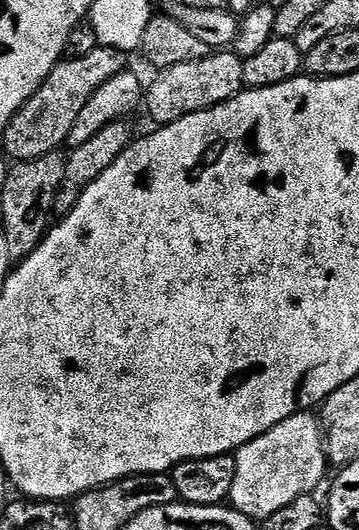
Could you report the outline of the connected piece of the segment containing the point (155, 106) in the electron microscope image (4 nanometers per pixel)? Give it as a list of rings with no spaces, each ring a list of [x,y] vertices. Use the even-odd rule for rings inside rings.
[[[211,52],[204,60],[191,60],[188,64],[176,64],[167,70],[158,70],[158,79],[149,83],[144,94],[144,110],[150,113],[154,124],[175,122],[189,114],[219,106],[241,94],[244,87],[243,59],[233,52]]]

